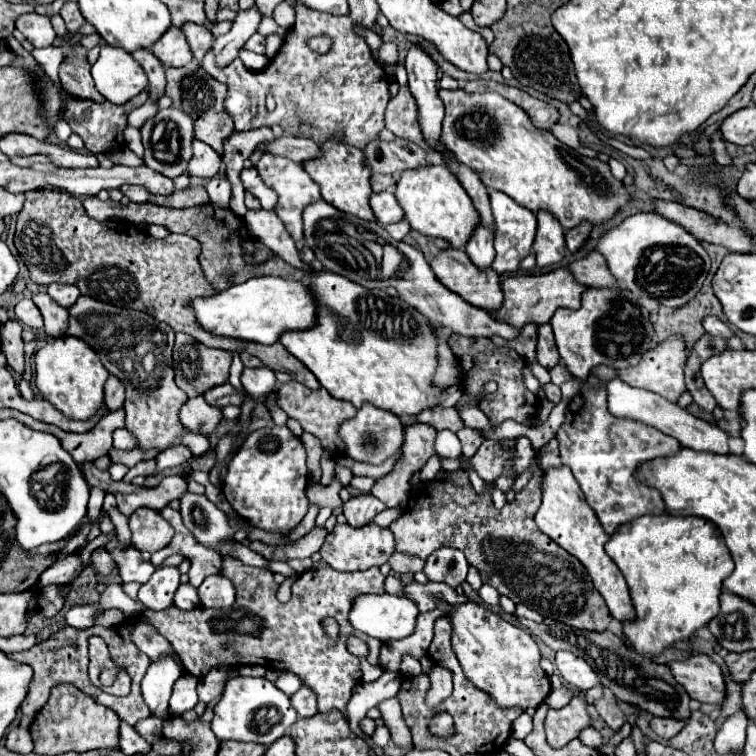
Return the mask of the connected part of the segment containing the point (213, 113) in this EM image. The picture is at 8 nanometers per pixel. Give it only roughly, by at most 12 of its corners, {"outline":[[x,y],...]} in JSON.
{"outline":[[203,68],[181,80],[181,108],[195,138],[215,152],[235,130],[227,84]]}

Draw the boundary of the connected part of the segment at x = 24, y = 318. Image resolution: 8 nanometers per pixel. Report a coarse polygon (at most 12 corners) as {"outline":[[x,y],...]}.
{"outline":[[19,300],[15,316],[31,330],[43,328],[33,300]]}

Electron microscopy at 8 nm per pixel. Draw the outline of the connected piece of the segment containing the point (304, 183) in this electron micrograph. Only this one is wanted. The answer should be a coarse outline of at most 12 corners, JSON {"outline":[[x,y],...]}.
{"outline":[[263,154],[255,168],[279,196],[273,208],[295,242],[303,210],[321,200],[301,164]]}

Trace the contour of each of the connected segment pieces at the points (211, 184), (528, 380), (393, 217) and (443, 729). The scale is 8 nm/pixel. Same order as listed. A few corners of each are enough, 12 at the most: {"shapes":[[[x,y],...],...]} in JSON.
{"shapes":[[[211,178],[205,190],[213,204],[229,208],[231,186],[225,178]],[[530,363],[523,367],[525,386],[537,395],[541,385],[532,374]],[[391,190],[371,194],[369,204],[383,226],[399,222],[403,210]],[[447,712],[435,714],[431,732],[439,737],[453,734],[451,716]]]}

